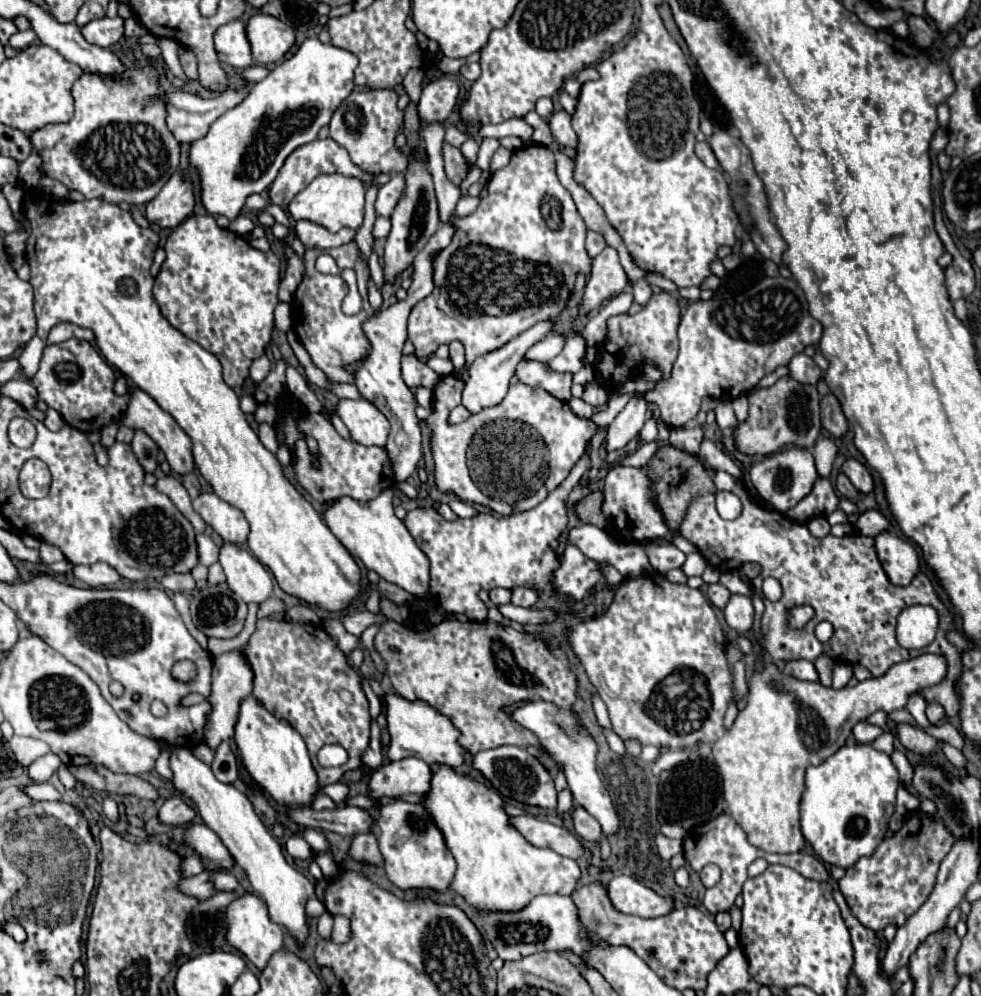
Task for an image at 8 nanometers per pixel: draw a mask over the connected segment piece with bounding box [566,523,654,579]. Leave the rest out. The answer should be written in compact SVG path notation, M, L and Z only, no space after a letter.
M576 525L568 531L566 545L576 545L586 557L594 561L606 561L614 565L624 579L634 579L638 575L652 575L654 569L650 567L648 555L642 545L622 545L614 543L608 533L594 525Z

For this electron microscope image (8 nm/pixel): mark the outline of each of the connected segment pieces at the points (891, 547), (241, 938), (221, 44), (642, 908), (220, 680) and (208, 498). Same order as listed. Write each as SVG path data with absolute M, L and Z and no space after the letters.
M892 533L878 535L876 553L890 583L894 583L896 587L908 587L914 575L920 571L920 557L916 547L898 535Z
M246 893L244 897L238 897L232 901L226 909L228 915L228 933L226 939L232 947L236 947L246 959L250 959L258 969L264 969L266 963L270 961L270 955L278 953L284 947L284 931L280 925L272 923L268 917L268 909L264 901L256 893Z
M234 19L214 33L214 47L218 59L230 67L246 69L252 65L250 43L246 39L246 27L240 19Z
M618 875L608 883L608 899L616 911L638 917L660 917L670 913L672 899L656 895L630 875Z
M240 649L222 653L214 657L214 669L212 669L212 691L210 691L210 715L206 717L204 737L206 745L210 749L216 749L222 741L230 741L234 737L234 723L238 723L238 707L246 695L252 693L252 671L242 655Z
M200 493L192 501L196 513L202 515L202 519L228 543L246 543L248 537L248 523L246 517L226 501L222 501L214 493Z

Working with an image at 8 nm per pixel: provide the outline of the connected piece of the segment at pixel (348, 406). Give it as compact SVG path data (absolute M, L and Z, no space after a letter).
M340 399L336 413L348 427L354 441L362 445L378 445L378 447L386 445L390 423L370 401Z

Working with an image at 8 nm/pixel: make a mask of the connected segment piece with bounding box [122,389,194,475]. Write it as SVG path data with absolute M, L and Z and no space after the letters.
M132 389L132 397L130 397L130 403L128 403L128 409L126 409L126 415L122 417L124 425L132 427L132 429L142 429L146 431L156 443L158 447L164 451L166 455L166 461L170 463L170 469L178 475L188 475L194 471L194 455L190 451L192 443L190 443L190 437L180 429L180 425L174 421L172 415L168 415L166 411L162 411L158 407L158 403L144 391L140 389Z

